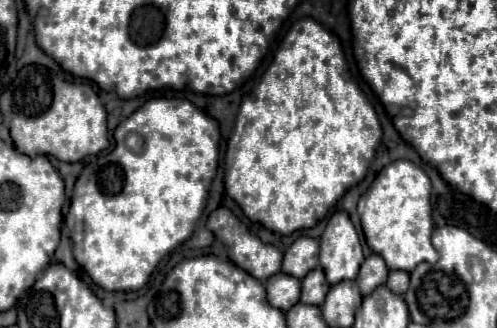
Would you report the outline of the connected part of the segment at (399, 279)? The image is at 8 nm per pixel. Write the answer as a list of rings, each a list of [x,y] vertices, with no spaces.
[[[399,270],[389,272],[387,286],[389,286],[389,290],[393,290],[395,294],[401,294],[401,296],[403,296],[405,290],[409,288],[409,274],[407,274],[407,272],[399,272]]]

